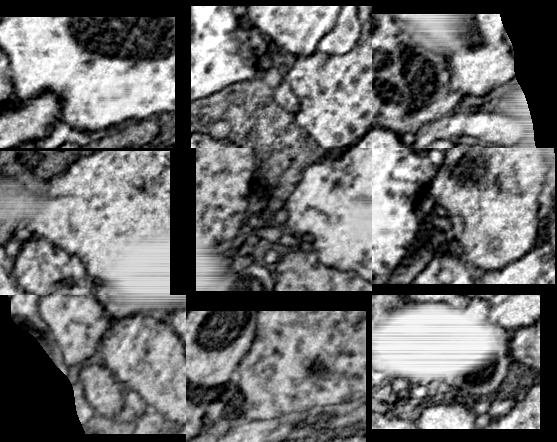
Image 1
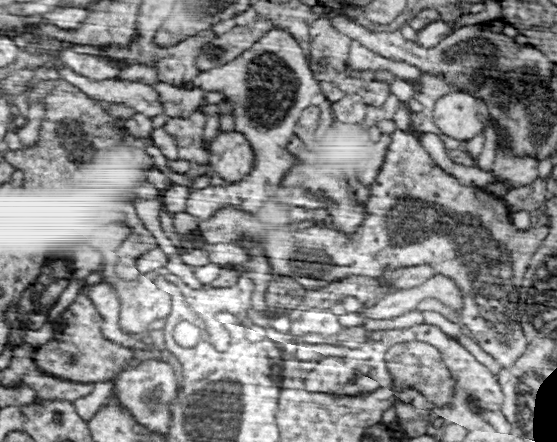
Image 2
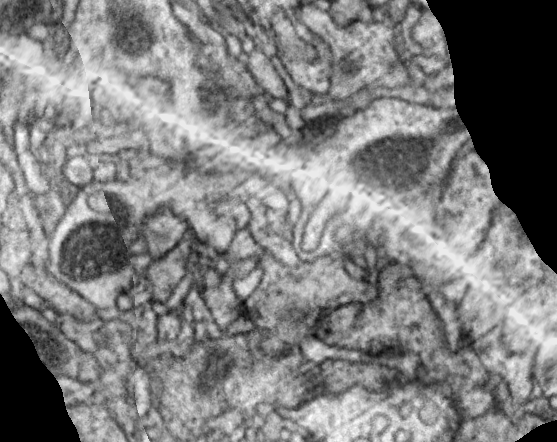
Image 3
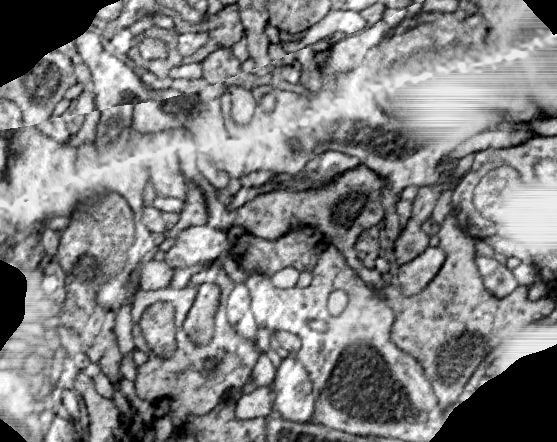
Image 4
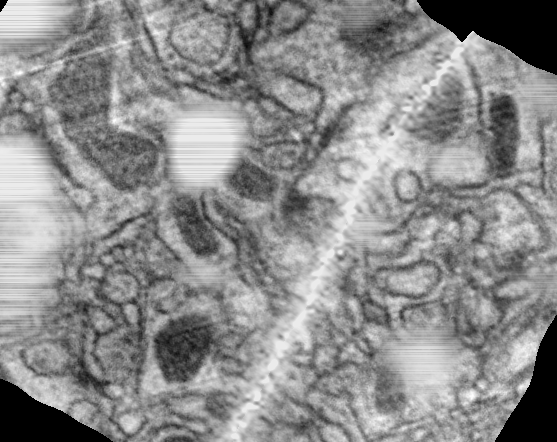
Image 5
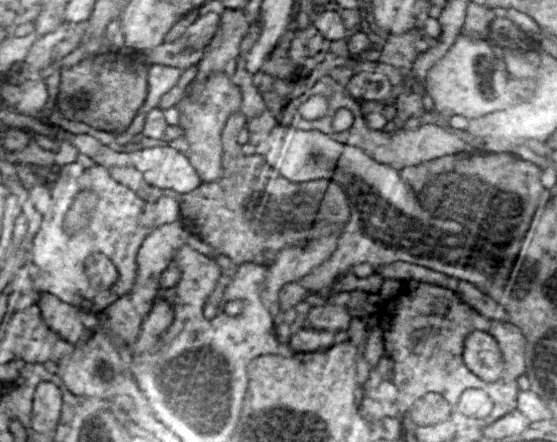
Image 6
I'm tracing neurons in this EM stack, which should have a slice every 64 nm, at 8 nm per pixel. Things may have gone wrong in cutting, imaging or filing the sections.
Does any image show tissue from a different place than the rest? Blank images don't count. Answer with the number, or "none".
1

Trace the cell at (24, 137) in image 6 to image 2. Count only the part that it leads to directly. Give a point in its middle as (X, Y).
(3, 173)

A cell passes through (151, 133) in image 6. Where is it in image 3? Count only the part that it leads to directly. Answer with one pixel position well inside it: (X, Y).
(168, 325)

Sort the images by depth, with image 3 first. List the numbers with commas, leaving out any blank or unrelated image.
3, 2, 5, 4, 6

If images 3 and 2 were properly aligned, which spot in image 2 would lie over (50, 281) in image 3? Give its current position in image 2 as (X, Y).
(259, 39)

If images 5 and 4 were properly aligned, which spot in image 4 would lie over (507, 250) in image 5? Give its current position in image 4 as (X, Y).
(204, 420)

